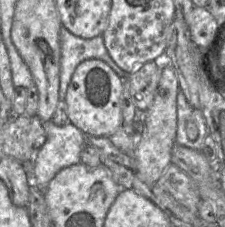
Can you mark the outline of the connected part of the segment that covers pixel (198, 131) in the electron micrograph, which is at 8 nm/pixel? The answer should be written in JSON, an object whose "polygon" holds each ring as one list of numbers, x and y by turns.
{"polygon":[[182,92,177,95,177,130,175,144,201,150,209,135,203,113,192,107]]}

